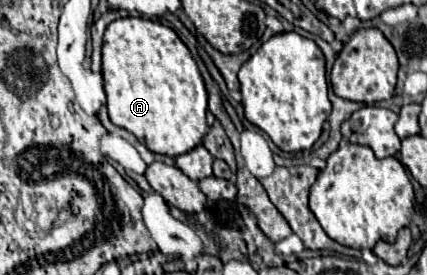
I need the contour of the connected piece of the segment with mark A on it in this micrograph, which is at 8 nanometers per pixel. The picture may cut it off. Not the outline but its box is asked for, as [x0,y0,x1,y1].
[103,17,207,157]

